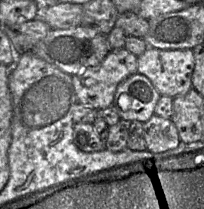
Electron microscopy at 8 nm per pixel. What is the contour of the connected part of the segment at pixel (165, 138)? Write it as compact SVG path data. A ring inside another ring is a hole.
M154 114L144 123L147 150L156 153L176 148L182 141L175 124L169 118Z

